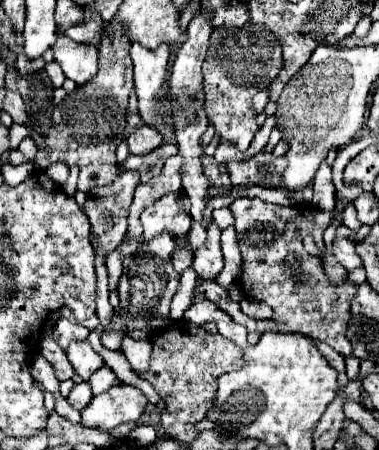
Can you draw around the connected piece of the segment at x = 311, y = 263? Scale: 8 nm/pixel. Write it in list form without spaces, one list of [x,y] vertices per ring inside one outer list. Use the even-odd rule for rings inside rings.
[[[237,199],[231,205],[231,211],[235,215],[235,229],[239,247],[243,253],[243,265],[241,265],[241,287],[243,293],[249,299],[257,299],[267,303],[273,309],[273,321],[277,323],[277,329],[281,333],[303,333],[307,337],[319,339],[327,345],[331,345],[337,353],[349,357],[353,355],[353,345],[347,341],[347,323],[351,319],[351,299],[357,293],[357,283],[345,279],[341,285],[333,285],[329,277],[323,271],[323,259],[311,257],[303,247],[303,237],[313,235],[317,225],[317,231],[327,229],[333,215],[321,211],[321,221],[313,219],[309,221],[305,217],[305,211],[297,207],[281,207],[273,203],[265,203],[261,199]],[[289,249],[297,253],[301,261],[301,271],[307,273],[301,277],[299,283],[289,279],[283,273],[283,259],[287,257]]]

